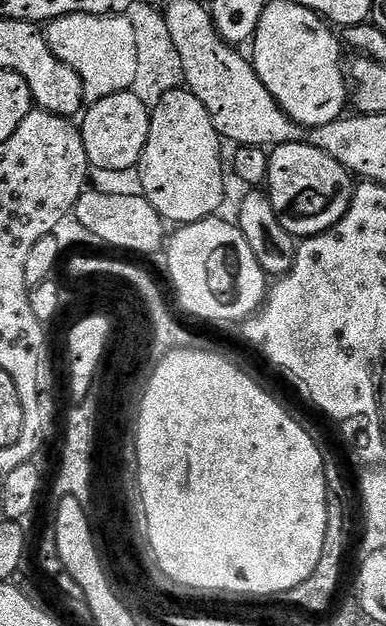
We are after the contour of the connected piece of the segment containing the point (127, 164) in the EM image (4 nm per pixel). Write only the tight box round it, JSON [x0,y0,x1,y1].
[81,90,151,170]

